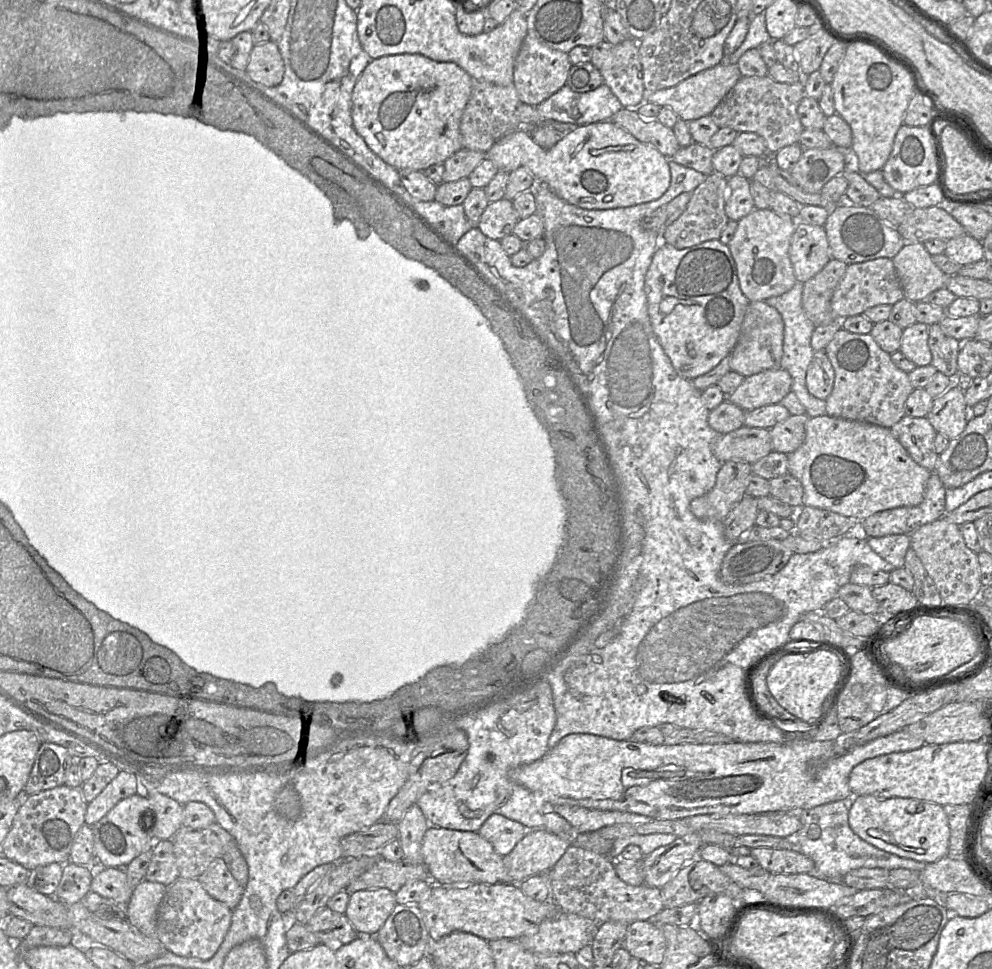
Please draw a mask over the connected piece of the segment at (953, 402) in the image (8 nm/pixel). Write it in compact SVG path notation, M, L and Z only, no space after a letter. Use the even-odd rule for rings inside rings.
M952 385L943 394L934 398L927 419L935 431L948 439L958 437L969 420L975 417L965 402L965 391Z

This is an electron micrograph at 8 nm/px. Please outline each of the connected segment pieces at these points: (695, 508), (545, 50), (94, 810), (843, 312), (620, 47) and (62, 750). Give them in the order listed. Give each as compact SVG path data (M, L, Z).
M728 461L722 464L714 487L690 503L692 513L701 520L724 521L733 507L746 495L751 464Z
M527 33L515 61L513 84L520 102L537 106L566 85L572 64L568 53L552 49L539 42L533 34Z
M119 771L118 775L87 804L85 824L94 825L104 817L118 802L140 792L135 775Z
M877 258L874 260L848 264L846 272L839 282L832 299L831 308L838 320L863 315L870 308L878 305L890 305L904 298L899 278L890 258Z
M628 38L613 45L599 71L604 83L624 108L637 109L644 102L646 91L643 84L638 41Z
M41 743L24 787L25 795L64 785L65 774L75 760L65 747Z

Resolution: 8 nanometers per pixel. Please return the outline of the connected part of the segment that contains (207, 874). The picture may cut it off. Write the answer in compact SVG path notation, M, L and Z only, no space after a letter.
M222 858L214 860L197 878L207 893L232 911L239 905L245 887L232 876Z

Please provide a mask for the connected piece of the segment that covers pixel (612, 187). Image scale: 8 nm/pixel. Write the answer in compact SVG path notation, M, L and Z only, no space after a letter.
M612 121L578 126L550 149L543 149L525 128L520 128L499 139L485 157L505 173L527 167L537 181L546 183L558 197L590 210L623 208L657 200L668 190L671 181L671 158L640 142Z

